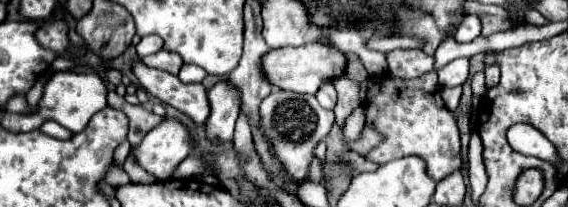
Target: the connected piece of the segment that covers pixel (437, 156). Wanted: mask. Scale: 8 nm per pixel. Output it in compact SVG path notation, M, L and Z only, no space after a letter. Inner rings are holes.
M431 71L419 79L409 81L385 75L379 85L381 89L377 97L369 105L365 105L365 115L367 127L377 129L385 139L367 155L367 159L375 163L387 163L407 155L417 155L425 159L427 173L437 181L445 179L453 171L459 171L463 167L463 159L457 117L445 107L441 99L437 73Z

